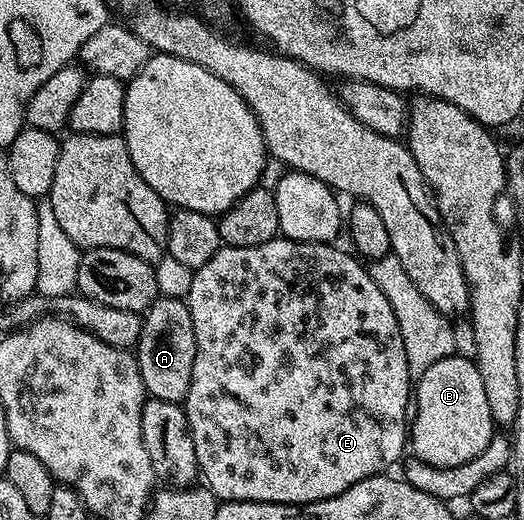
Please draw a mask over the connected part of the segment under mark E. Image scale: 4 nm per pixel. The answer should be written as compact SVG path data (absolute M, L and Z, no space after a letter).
M277 238L262 246L220 247L206 266L192 273L192 285L186 297L194 322L196 357L190 390L186 397L188 425L194 438L194 450L200 463L200 476L217 501L253 500L271 504L309 504L342 494L368 476L381 475L396 459L405 455L410 440L410 373L406 346L398 330L398 318L378 290L367 267L351 251L343 252L332 242Z

